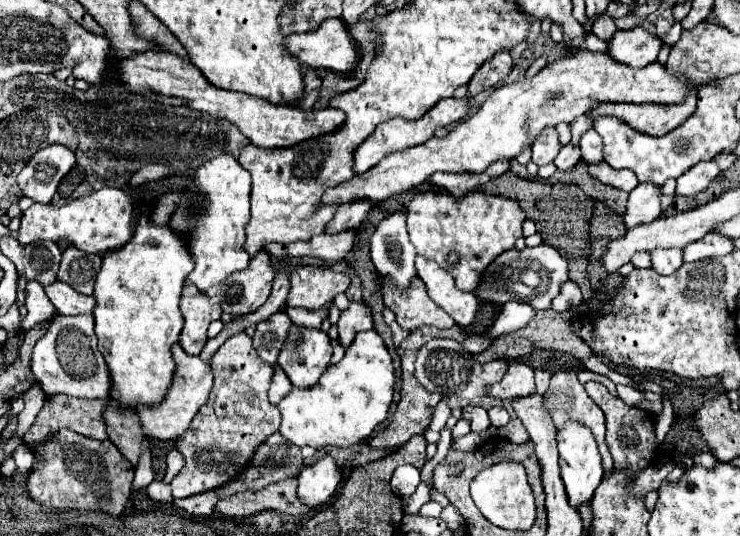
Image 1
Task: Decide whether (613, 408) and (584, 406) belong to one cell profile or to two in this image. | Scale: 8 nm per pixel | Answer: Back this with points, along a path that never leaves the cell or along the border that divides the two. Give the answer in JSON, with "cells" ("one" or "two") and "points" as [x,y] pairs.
{"cells":"two","points":[[585,385],[588,395],[592,397],[596,405],[604,412],[607,427],[605,442],[609,452],[612,454],[614,468]]}

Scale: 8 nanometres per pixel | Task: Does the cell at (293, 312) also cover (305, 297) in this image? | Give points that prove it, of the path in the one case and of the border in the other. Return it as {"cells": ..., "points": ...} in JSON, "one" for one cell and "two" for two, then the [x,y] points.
{"cells":"two","points":[[284,307],[305,307],[306,309],[316,310],[320,309],[320,307],[323,307],[326,303],[332,302]]}

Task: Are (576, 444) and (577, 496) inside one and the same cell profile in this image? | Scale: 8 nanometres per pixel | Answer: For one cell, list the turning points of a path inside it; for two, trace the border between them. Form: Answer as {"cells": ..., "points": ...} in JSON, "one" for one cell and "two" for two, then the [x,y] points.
{"cells":"one","points":[[577,470]]}

